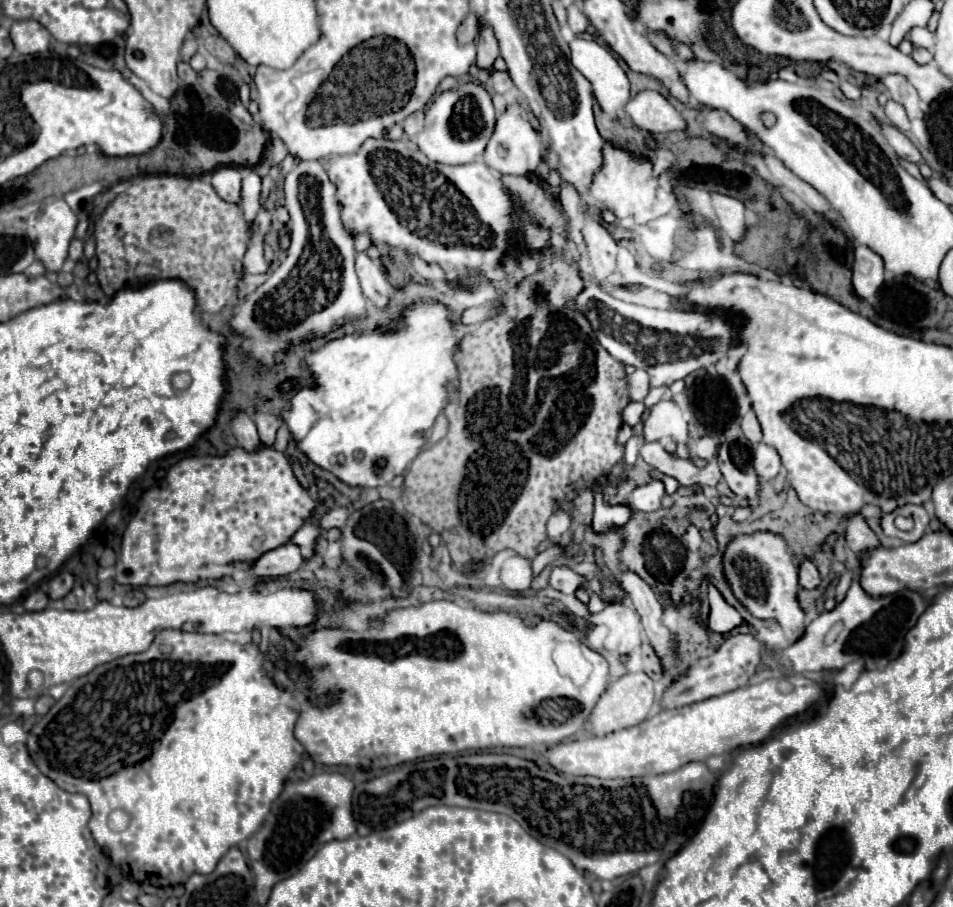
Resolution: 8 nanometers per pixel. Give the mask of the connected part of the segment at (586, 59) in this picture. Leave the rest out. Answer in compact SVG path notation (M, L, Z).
M582 38L572 40L570 42L570 50L572 50L572 64L592 84L594 98L598 100L600 110L606 112L606 114L614 114L614 116L620 114L624 104L630 100L630 82L628 82L628 76L624 74L624 70L618 66L618 62L612 56L612 52L602 48L594 40L582 40Z

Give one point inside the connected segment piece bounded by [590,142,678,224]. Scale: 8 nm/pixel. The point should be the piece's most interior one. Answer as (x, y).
(626, 184)

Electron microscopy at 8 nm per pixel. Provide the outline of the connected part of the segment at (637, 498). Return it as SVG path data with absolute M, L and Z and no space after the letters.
M652 480L648 486L638 486L638 488L632 492L630 502L632 502L634 508L638 508L638 510L652 512L652 510L658 510L658 508L660 508L660 502L662 502L662 496L664 496L664 494L666 494L664 484L662 484L660 480Z

